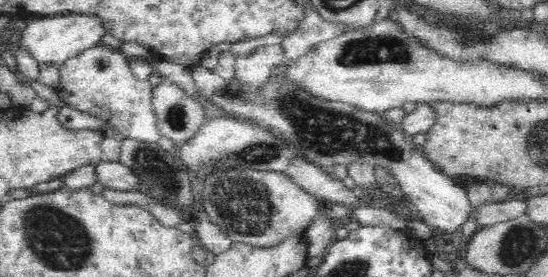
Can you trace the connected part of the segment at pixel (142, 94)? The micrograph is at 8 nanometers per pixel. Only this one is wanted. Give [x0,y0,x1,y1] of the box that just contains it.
[58,44,162,142]

